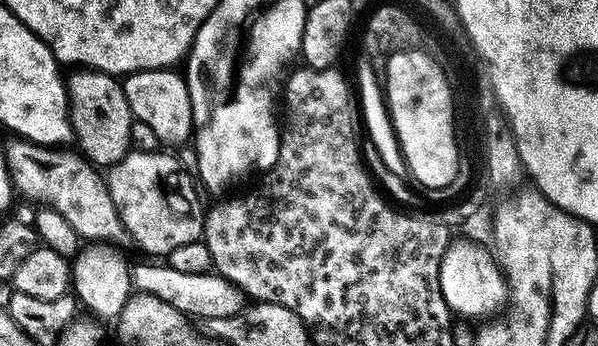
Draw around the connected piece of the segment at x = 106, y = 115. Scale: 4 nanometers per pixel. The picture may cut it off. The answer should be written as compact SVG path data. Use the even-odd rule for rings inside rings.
M77 69L66 78L68 87L68 110L72 119L75 145L80 145L79 153L93 167L110 168L118 164L133 149L130 104L126 104L123 85L113 75L97 70Z

